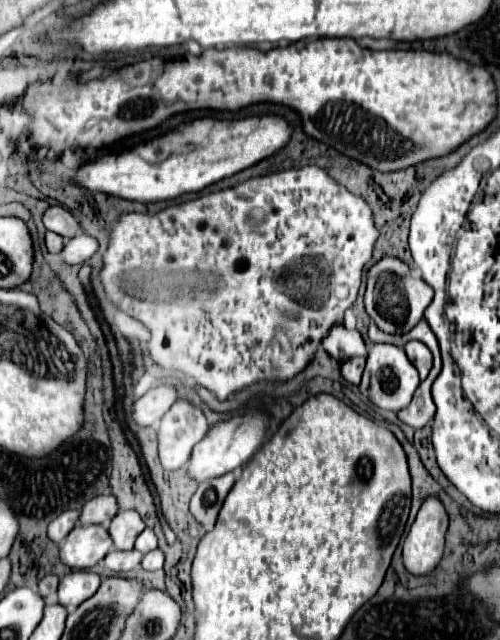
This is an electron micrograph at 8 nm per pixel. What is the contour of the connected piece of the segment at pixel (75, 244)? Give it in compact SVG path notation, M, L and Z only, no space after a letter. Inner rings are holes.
M76 235L72 239L66 239L62 249L62 259L66 265L82 265L86 259L90 259L98 249L98 241L94 241L88 235Z

